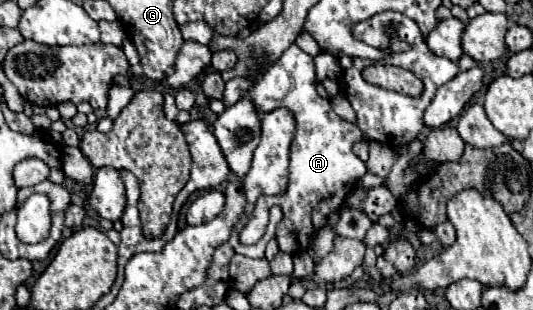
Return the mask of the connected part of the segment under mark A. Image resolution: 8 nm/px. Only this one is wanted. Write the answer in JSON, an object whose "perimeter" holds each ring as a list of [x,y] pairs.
{"perimeter":[[[291,44],[247,94],[259,114],[285,108],[295,118],[295,136],[289,156],[289,184],[287,192],[277,196],[277,204],[283,208],[283,220],[275,232],[279,252],[291,256],[309,248],[311,236],[327,224],[329,214],[343,206],[345,196],[355,190],[355,182],[367,172],[365,162],[361,162],[351,150],[353,142],[361,140],[361,130],[357,124],[341,120],[333,112],[331,102],[317,94],[315,86],[313,58],[297,44]]]}

